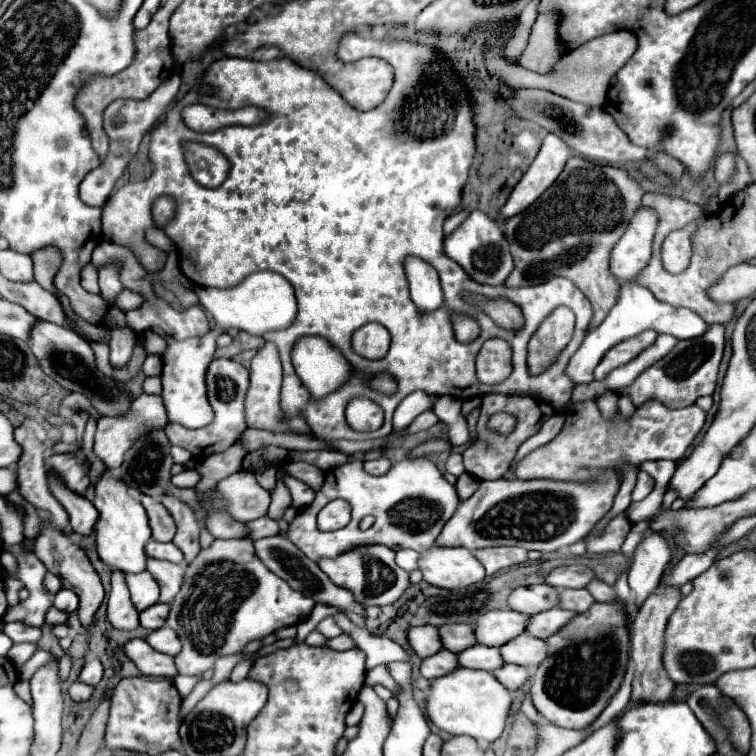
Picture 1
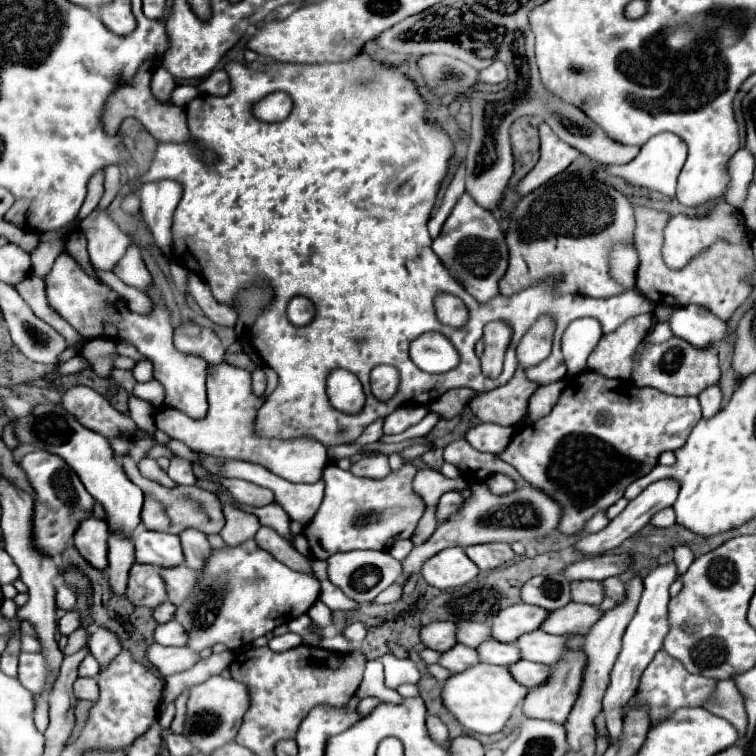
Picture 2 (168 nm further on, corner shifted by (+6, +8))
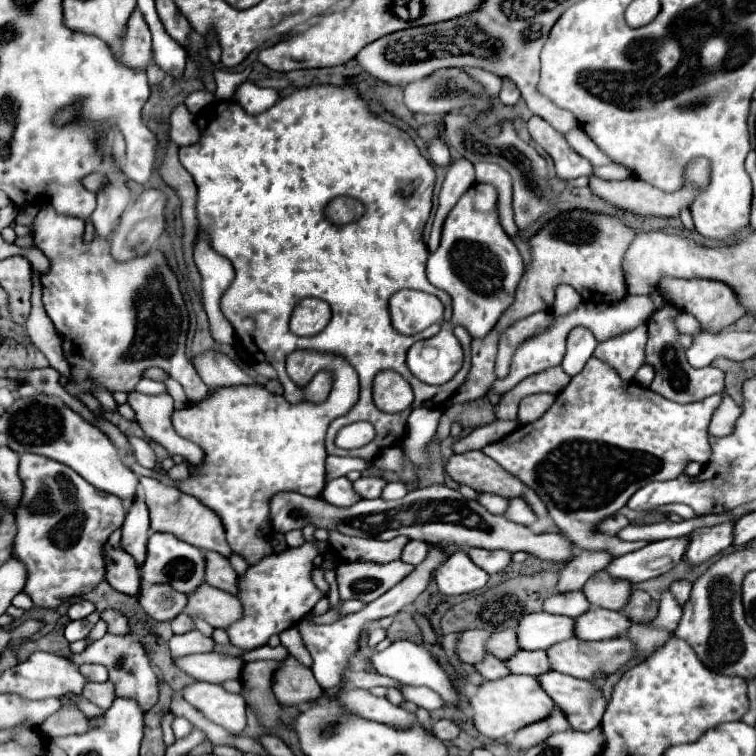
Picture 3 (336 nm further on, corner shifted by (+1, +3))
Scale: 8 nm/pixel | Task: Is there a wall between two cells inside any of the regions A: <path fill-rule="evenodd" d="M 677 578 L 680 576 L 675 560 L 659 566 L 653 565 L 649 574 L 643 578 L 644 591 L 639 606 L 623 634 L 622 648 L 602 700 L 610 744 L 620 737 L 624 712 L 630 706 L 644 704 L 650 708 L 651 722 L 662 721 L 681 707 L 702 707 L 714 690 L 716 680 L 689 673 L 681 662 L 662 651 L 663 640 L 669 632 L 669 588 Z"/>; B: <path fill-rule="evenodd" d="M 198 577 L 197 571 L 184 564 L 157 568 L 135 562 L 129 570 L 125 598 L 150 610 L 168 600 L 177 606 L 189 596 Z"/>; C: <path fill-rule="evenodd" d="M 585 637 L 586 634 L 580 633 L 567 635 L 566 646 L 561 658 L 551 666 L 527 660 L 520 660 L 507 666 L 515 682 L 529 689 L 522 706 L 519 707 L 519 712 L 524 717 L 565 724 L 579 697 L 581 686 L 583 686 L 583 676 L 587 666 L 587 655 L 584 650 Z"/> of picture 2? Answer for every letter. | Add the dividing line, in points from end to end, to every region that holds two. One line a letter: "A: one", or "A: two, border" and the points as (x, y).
A: two, border (661, 650), (654, 655), (642, 671), (636, 691), (625, 706), (627, 708)
B: two, border (159, 568), (158, 575), (164, 582), (168, 599)
C: two, border (550, 666), (546, 678), (529, 689)

